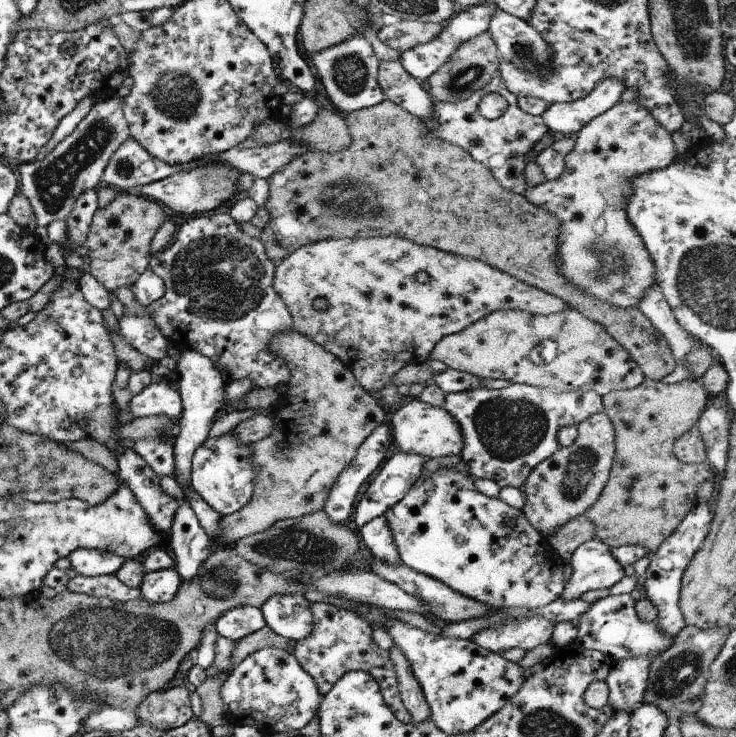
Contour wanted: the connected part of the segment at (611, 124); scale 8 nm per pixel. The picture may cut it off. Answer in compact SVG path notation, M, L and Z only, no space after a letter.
M620 101L602 115L588 121L574 139L574 149L564 157L564 172L554 180L527 187L522 195L528 202L546 209L559 220L557 263L562 266L562 275L571 285L612 306L621 309L637 307L646 291L657 283L655 266L642 235L628 218L627 201L630 200L631 182L636 177L665 169L676 162L678 155L671 134L653 119L646 107L636 101Z

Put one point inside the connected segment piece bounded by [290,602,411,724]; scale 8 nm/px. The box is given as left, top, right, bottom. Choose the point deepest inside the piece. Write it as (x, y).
(340, 641)

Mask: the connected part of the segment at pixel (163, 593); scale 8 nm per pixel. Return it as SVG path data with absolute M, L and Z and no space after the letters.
M175 568L152 571L144 575L139 589L148 602L167 603L176 596L181 582L180 575Z

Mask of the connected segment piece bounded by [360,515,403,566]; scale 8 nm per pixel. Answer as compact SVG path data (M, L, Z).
M384 515L373 518L360 528L362 540L371 554L387 565L402 565L402 559L397 551L387 517Z

